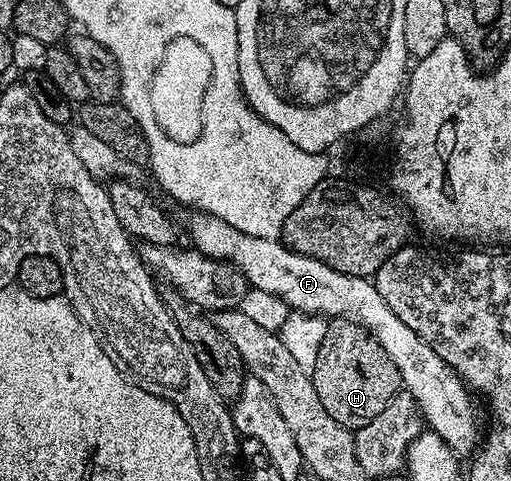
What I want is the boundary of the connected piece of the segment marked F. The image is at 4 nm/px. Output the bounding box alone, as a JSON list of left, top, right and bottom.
[191,212,482,456]

